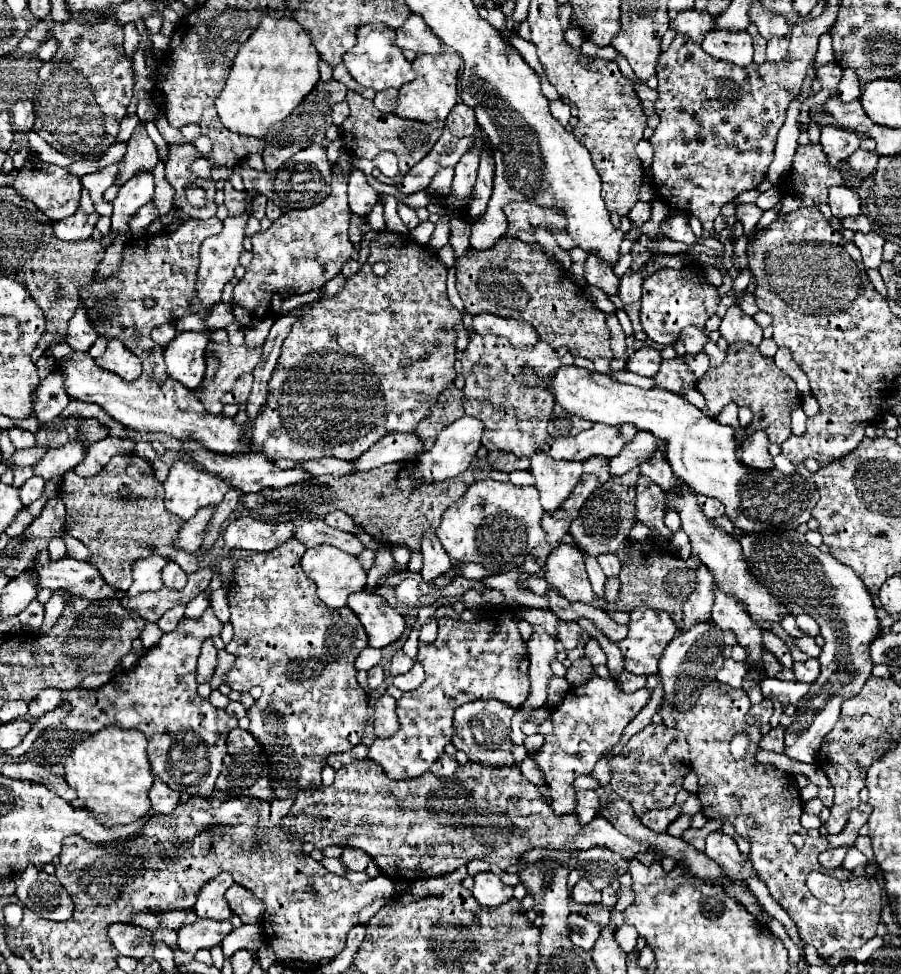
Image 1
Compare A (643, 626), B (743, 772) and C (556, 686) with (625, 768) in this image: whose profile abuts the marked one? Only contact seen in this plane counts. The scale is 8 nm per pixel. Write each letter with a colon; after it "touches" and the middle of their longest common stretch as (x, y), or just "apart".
A: apart
B: touches (685, 739)
C: apart

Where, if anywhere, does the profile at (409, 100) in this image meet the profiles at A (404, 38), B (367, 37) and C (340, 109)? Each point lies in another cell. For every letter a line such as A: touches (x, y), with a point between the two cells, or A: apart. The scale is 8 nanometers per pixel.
A: touches (431, 53)
B: touches (415, 76)
C: apart

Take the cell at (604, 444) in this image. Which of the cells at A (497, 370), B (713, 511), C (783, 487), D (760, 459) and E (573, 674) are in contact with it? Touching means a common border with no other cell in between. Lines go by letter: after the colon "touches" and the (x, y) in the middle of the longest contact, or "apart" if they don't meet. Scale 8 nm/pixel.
A: touches (544, 443)
B: apart
C: touches (616, 425)
D: apart
E: apart

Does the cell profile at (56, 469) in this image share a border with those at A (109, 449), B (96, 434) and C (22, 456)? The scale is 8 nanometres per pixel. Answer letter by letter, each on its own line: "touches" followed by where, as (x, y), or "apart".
A: touches (81, 460)
B: touches (82, 442)
C: touches (41, 458)

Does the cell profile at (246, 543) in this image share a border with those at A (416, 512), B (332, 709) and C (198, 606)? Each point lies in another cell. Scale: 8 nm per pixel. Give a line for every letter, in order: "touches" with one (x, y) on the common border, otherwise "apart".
A: touches (267, 521)
B: touches (263, 550)
C: apart

